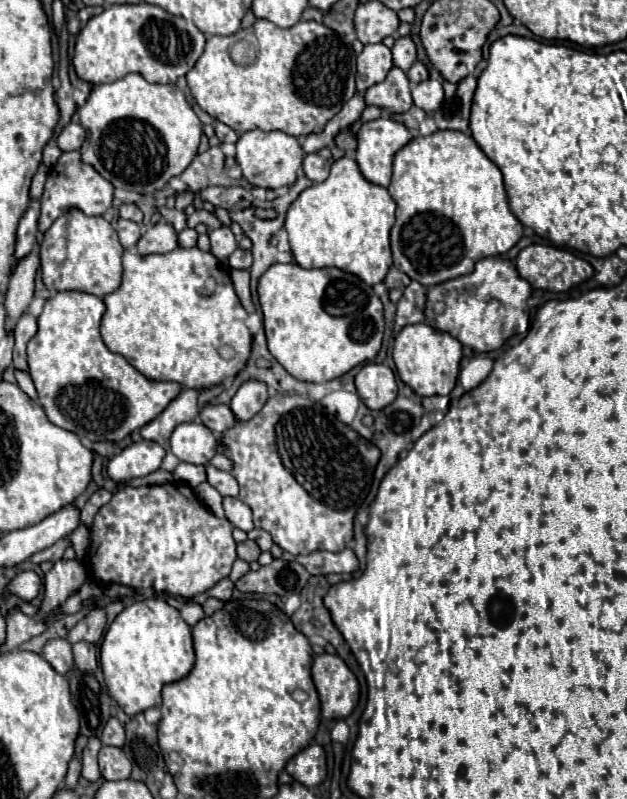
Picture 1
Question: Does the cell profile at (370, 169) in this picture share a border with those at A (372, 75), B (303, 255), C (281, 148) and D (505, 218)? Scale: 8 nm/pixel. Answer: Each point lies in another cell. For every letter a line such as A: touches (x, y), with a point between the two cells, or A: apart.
A: apart
B: touches (364, 176)
C: apart
D: touches (392, 160)

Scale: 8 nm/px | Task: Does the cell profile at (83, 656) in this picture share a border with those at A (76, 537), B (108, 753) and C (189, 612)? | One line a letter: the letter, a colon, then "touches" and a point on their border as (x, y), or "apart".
A: apart
B: apart
C: apart

